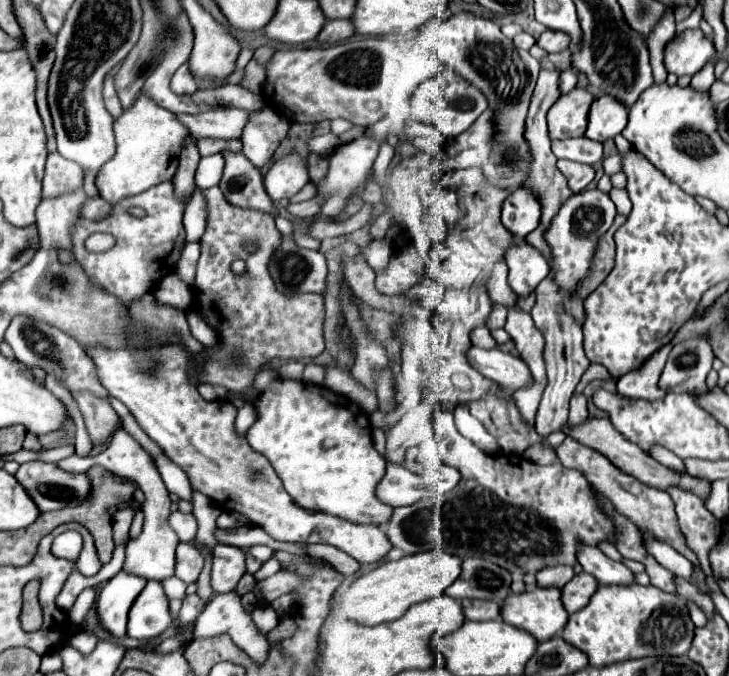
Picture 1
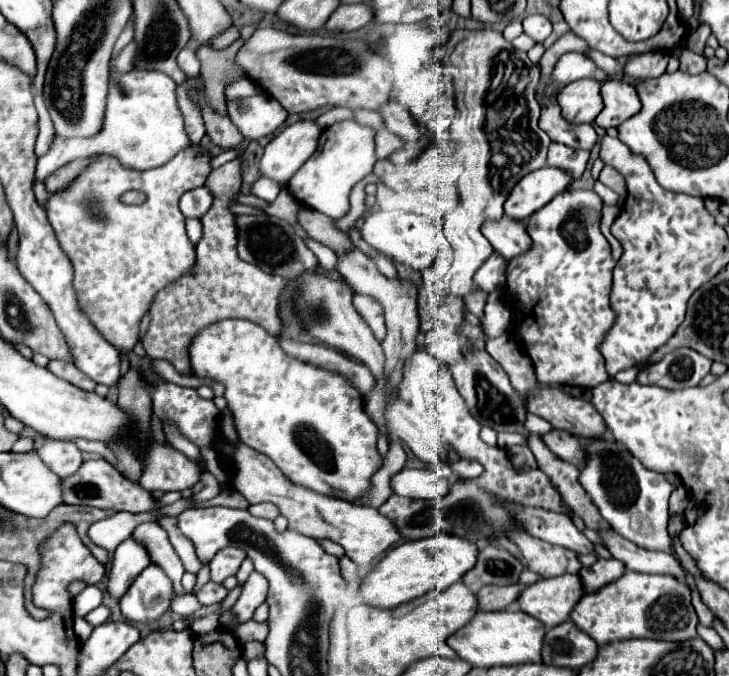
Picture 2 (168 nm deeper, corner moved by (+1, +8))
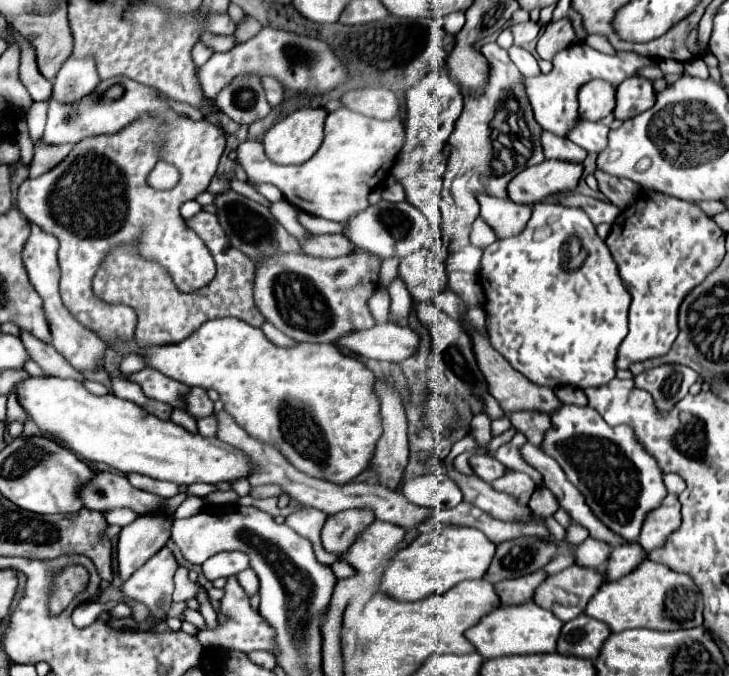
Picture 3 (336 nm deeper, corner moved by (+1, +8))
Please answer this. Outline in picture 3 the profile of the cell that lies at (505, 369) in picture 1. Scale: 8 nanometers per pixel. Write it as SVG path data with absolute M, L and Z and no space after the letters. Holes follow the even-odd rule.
M381 323L365 331L347 333L339 337L335 345L365 359L401 363L415 353L419 337L409 327L401 327L397 323Z

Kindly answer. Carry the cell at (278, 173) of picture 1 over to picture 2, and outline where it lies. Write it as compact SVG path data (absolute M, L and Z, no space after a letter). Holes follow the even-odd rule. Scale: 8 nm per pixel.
M297 121L285 127L267 147L261 157L261 175L287 187L289 179L317 149L321 129L315 121Z

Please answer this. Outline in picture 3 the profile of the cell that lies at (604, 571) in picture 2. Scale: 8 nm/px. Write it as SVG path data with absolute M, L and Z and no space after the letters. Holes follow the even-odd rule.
M625 541L625 543L613 547L611 559L607 561L607 567L603 569L605 577L619 579L619 577L631 573L645 559L643 555L645 555L645 551L637 541Z

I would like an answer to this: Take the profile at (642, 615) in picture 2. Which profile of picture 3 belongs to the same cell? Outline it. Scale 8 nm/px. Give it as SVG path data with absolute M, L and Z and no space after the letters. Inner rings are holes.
M647 559L629 575L603 583L597 595L589 601L585 615L607 623L613 633L635 627L647 627L655 631L691 629L703 623L703 595L689 575L675 573L667 565Z

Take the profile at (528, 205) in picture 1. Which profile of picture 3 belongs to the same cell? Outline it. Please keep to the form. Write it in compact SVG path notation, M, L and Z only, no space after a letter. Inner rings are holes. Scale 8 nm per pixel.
M543 161L527 167L509 183L509 199L515 203L539 203L559 191L573 191L583 175L583 163Z

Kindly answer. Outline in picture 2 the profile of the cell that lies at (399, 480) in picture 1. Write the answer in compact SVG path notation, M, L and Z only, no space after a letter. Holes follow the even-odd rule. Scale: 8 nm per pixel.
M401 469L391 477L393 493L411 499L443 499L449 479L443 469Z

